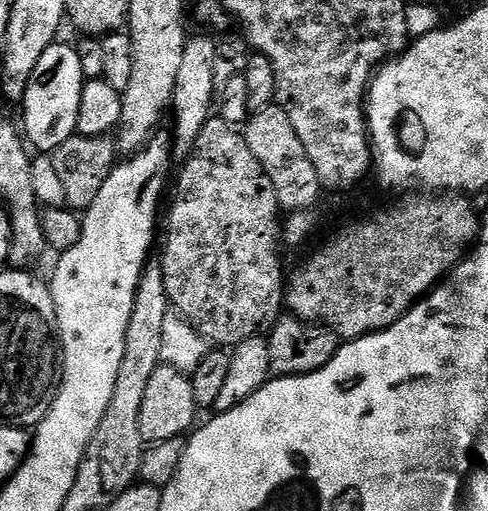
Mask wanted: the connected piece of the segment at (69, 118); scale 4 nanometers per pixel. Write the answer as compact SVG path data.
M52 44L48 51L44 51L44 55L40 55L40 63L36 63L36 71L32 71L26 88L26 98L20 102L20 109L26 112L22 117L23 122L21 121L25 140L46 155L53 154L54 150L60 147L60 143L75 136L84 84L77 48L73 44L62 44Z

